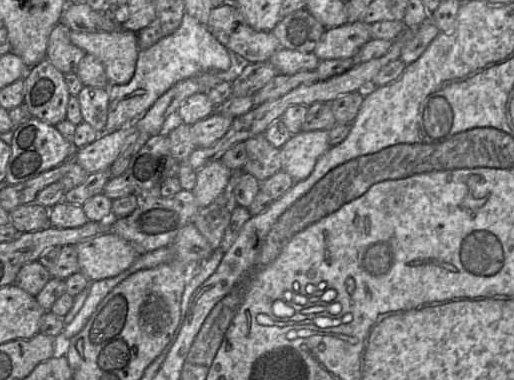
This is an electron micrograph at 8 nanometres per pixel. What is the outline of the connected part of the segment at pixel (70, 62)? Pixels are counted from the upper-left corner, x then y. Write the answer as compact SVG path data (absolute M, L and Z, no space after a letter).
M59 22L48 40L46 59L63 74L76 73L85 51L75 46L70 40L71 30Z

